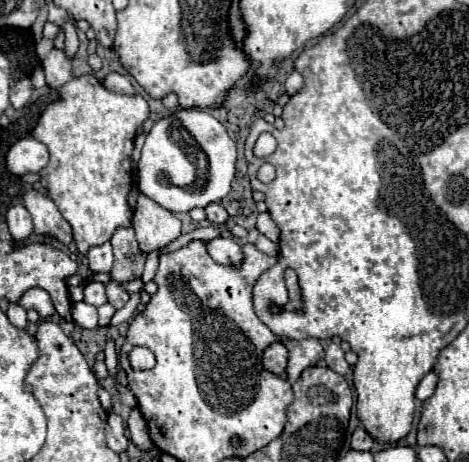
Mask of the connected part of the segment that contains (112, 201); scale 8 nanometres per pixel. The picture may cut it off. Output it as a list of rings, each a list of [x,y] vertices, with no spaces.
[[[83,75],[75,77],[59,89],[59,101],[47,105],[43,111],[33,137],[41,143],[47,143],[51,159],[41,171],[41,183],[47,187],[49,197],[55,201],[61,215],[73,229],[73,239],[79,253],[87,253],[95,245],[103,245],[111,239],[117,227],[129,227],[133,211],[127,205],[127,193],[131,189],[131,151],[135,131],[149,117],[149,105],[141,95],[119,95],[111,93],[97,83],[95,77]]]

